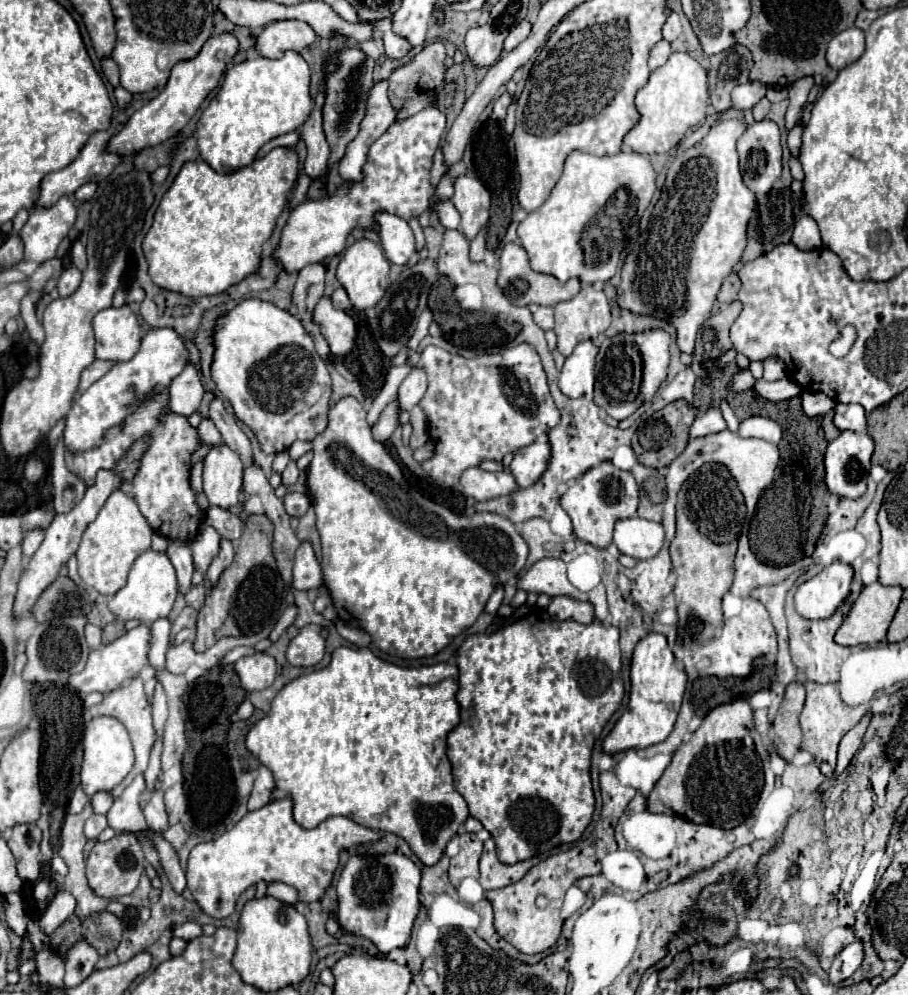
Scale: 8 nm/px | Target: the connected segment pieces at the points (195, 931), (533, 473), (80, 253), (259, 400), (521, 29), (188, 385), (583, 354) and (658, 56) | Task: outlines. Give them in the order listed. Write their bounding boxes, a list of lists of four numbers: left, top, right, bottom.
[[170,923,202,941],[510,435,550,487],[70,241,86,271],[210,299,330,453],[504,19,532,51],[168,365,204,415],[560,341,598,399],[650,41,672,71]]

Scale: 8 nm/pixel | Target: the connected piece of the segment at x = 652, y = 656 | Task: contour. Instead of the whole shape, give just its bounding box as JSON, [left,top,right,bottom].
[602,633,686,753]

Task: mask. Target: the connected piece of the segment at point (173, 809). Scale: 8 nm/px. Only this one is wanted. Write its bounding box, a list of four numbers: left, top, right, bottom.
[164,783,186,825]

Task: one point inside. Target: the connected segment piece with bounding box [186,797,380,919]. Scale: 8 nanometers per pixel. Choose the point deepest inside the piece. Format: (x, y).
(268, 844)

